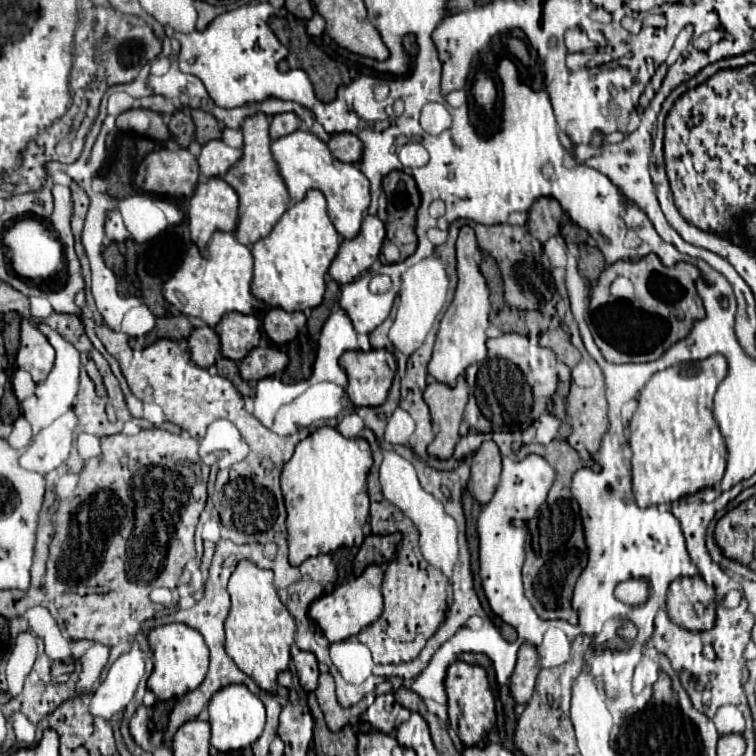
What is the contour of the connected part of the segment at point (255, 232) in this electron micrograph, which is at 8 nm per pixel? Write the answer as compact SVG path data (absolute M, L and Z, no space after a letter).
M257 114L253 118L247 118L241 128L245 136L243 144L243 158L225 174L225 182L235 188L239 194L239 226L235 230L235 236L241 244L251 246L257 240L265 238L277 220L283 216L283 212L289 208L289 192L287 186L279 174L279 166L271 154L271 138L269 138L269 118L265 114Z

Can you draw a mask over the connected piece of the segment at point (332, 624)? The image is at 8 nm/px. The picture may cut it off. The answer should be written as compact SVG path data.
M371 564L353 582L341 584L331 594L325 594L319 600L315 600L309 608L309 616L319 624L319 628L323 630L323 634L329 642L343 642L343 640L359 634L363 628L371 626L383 614L381 584L383 584L383 570L375 564Z

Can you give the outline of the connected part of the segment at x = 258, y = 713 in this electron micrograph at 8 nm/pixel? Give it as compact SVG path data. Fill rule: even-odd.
M227 686L215 694L209 702L209 724L211 724L211 746L219 752L235 752L249 748L265 728L265 706L263 702L249 692L247 686Z

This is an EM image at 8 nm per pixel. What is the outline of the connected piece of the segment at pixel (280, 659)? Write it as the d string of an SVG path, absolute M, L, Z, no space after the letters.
M241 560L229 578L231 612L225 620L227 654L235 660L241 672L255 680L255 684L271 694L277 694L277 674L287 670L291 660L291 644L295 636L295 620L283 606L273 586L273 572Z

